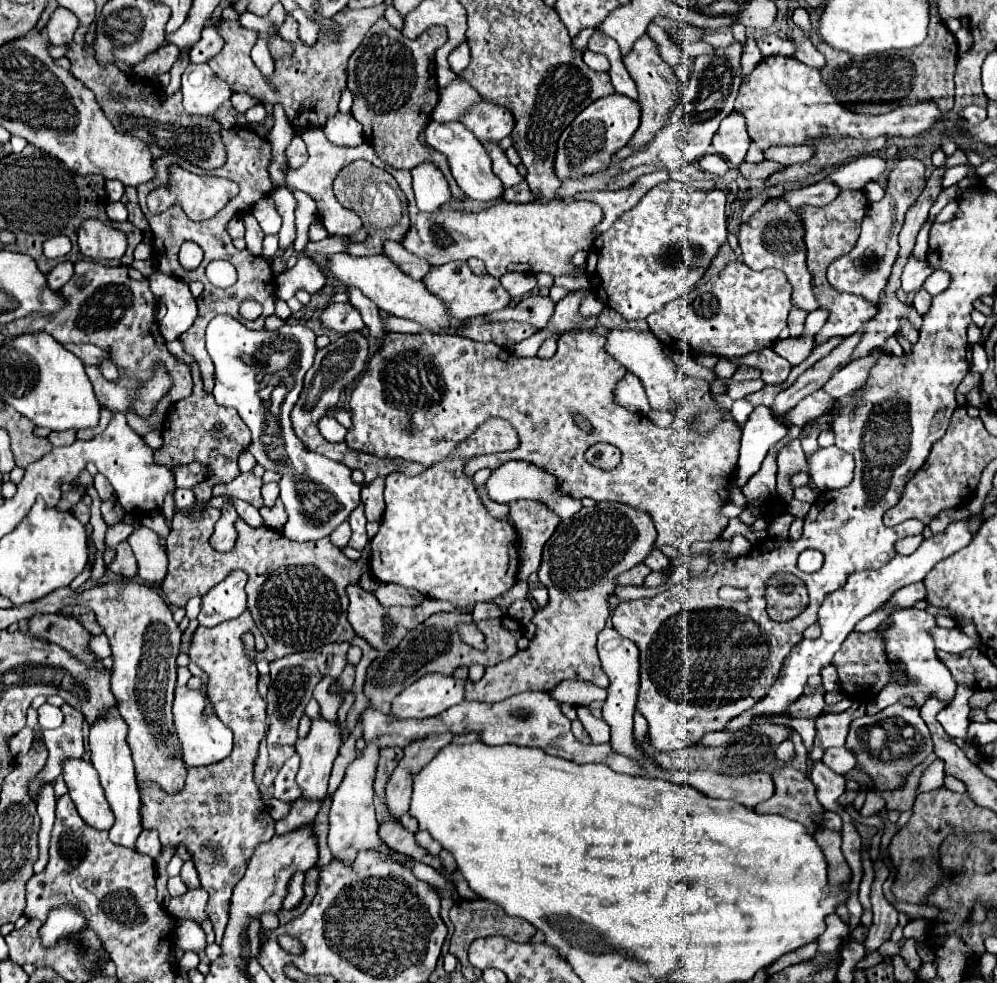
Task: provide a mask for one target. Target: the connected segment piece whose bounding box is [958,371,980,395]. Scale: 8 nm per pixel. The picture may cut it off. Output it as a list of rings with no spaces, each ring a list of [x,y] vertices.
[[[970,371],[970,373],[964,377],[964,381],[960,383],[960,387],[958,387],[958,393],[962,393],[962,395],[970,393],[974,387],[978,387],[978,383],[980,383],[980,375]]]

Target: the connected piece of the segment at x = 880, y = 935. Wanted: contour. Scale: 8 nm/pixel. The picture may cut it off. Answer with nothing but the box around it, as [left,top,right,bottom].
[866,859,898,953]

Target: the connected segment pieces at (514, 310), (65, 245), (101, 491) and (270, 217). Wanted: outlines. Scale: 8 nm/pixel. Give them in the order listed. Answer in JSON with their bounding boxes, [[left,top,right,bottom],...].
[[488,295,554,329],[44,237,70,257],[93,473,116,501],[252,197,282,235]]

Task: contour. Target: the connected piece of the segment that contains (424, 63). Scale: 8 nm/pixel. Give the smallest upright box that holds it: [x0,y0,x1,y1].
[348,17,450,177]

